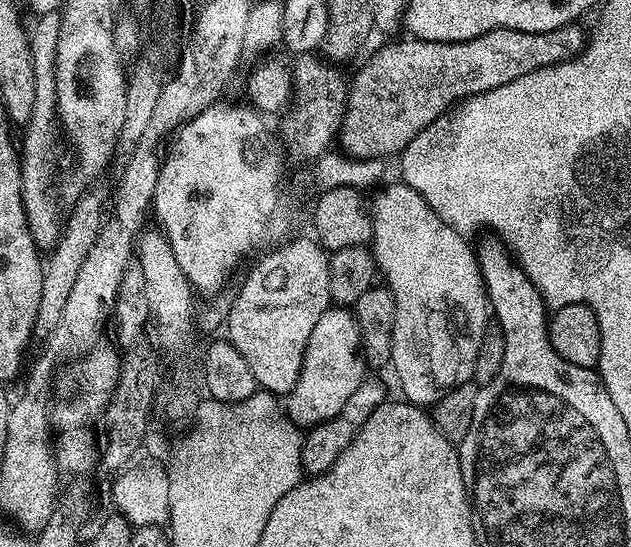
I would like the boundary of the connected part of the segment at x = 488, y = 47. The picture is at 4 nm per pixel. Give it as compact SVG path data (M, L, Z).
M569 23L565 27L559 29L551 29L547 33L523 33L519 29L495 29L483 33L479 37L475 37L471 41L459 41L458 43L436 43L435 41L427 41L426 39L415 39L412 37L405 37L402 43L389 43L386 47L381 47L361 68L357 71L357 76L351 79L349 83L349 99L345 103L345 116L341 122L341 129L339 132L339 147L346 156L351 159L377 159L384 160L385 155L393 155L393 157L400 156L401 152L411 141L415 141L415 137L419 137L421 131L425 131L435 122L435 120L442 118L450 110L449 106L460 104L462 101L474 96L481 95L484 91L490 91L496 87L507 85L511 81L515 81L519 77L523 77L527 73L535 73L544 67L550 67L555 63L561 63L564 59L572 58L574 55L580 54L587 43L586 28L581 28L577 23Z

